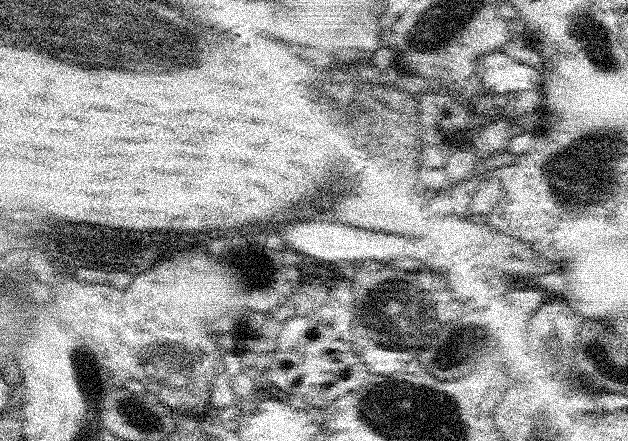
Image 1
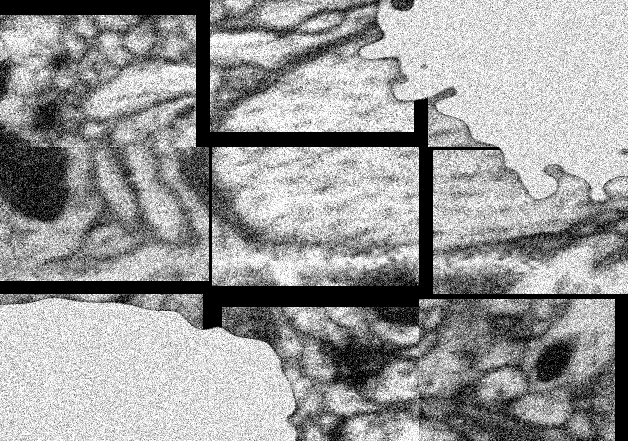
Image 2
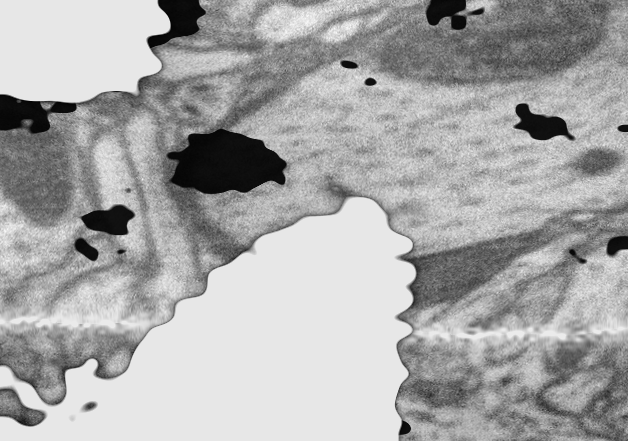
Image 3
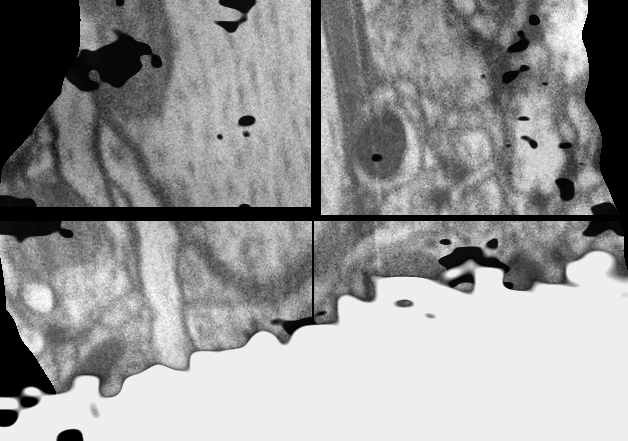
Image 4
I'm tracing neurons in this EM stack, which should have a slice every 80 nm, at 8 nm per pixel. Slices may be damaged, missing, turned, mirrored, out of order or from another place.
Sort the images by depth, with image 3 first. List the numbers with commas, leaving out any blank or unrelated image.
3, 2, 4, 1

